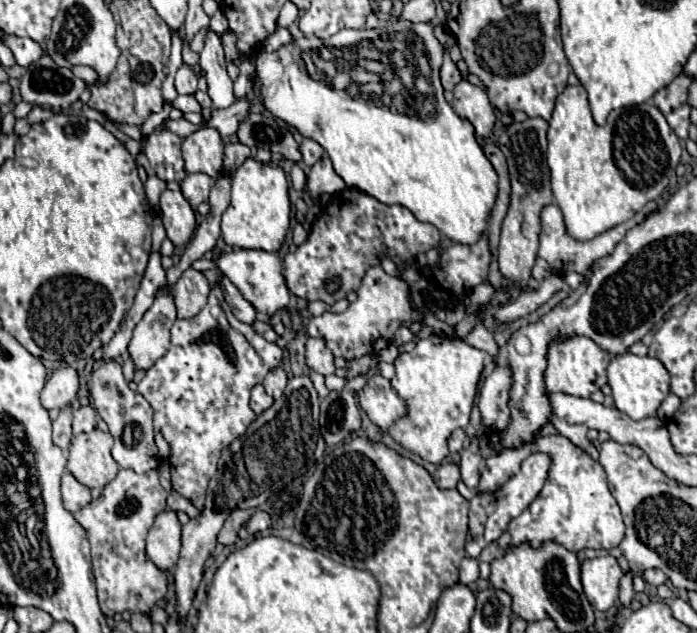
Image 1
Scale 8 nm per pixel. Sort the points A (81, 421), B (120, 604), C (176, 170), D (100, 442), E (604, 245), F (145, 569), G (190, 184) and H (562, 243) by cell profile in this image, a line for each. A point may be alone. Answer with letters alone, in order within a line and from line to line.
A
B F
C
D
E H
G

